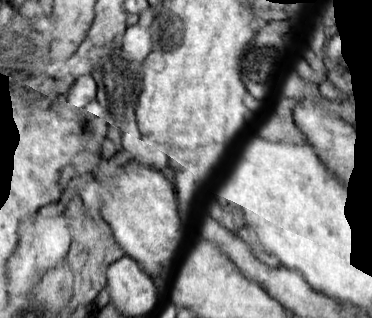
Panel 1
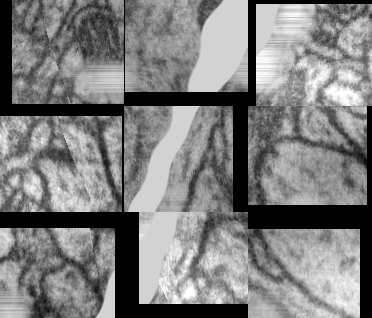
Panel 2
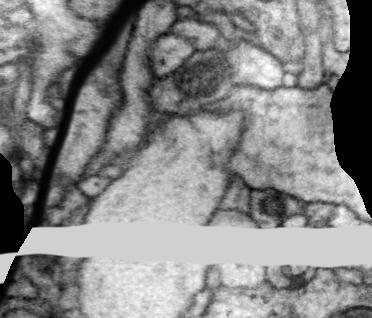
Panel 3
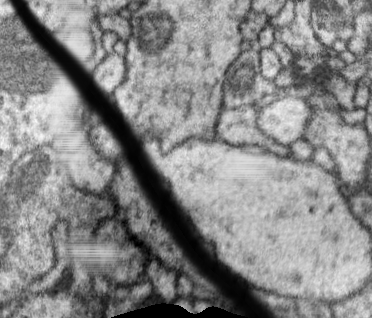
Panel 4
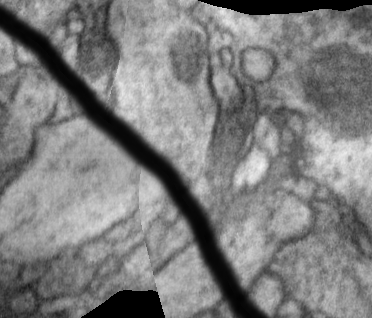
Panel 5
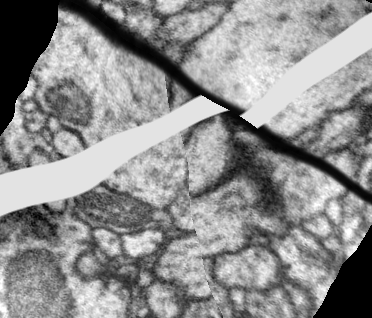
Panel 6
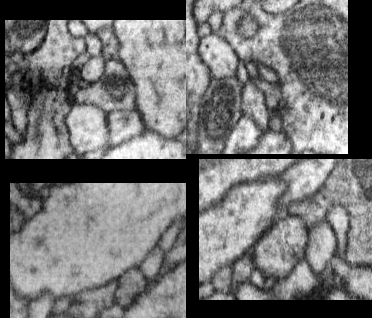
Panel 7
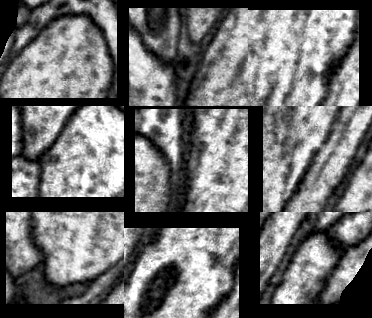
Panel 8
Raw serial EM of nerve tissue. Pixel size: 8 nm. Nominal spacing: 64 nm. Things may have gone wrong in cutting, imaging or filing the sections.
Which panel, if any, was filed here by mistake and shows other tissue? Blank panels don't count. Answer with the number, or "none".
8

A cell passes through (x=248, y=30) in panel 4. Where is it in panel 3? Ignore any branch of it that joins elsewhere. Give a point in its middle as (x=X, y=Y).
(x=318, y=213)

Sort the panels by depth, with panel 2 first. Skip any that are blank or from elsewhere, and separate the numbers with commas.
2, 1, 6, 5, 4, 7, 3

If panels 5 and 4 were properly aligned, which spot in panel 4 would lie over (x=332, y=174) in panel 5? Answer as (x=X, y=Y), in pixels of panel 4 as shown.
(x=48, y=125)

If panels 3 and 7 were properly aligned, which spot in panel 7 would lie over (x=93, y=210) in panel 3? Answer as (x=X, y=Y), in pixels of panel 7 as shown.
(x=127, y=265)

